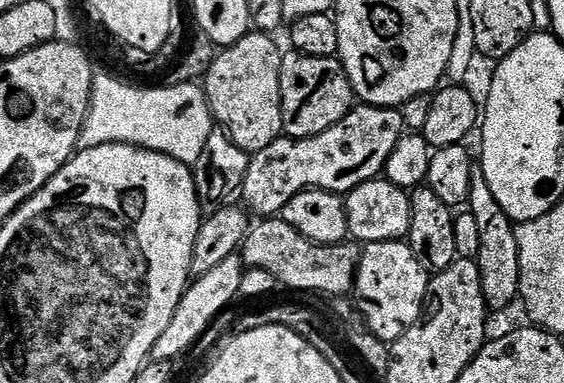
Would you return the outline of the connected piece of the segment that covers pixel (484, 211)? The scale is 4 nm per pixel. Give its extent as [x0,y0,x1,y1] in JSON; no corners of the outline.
[466,165,519,311]

